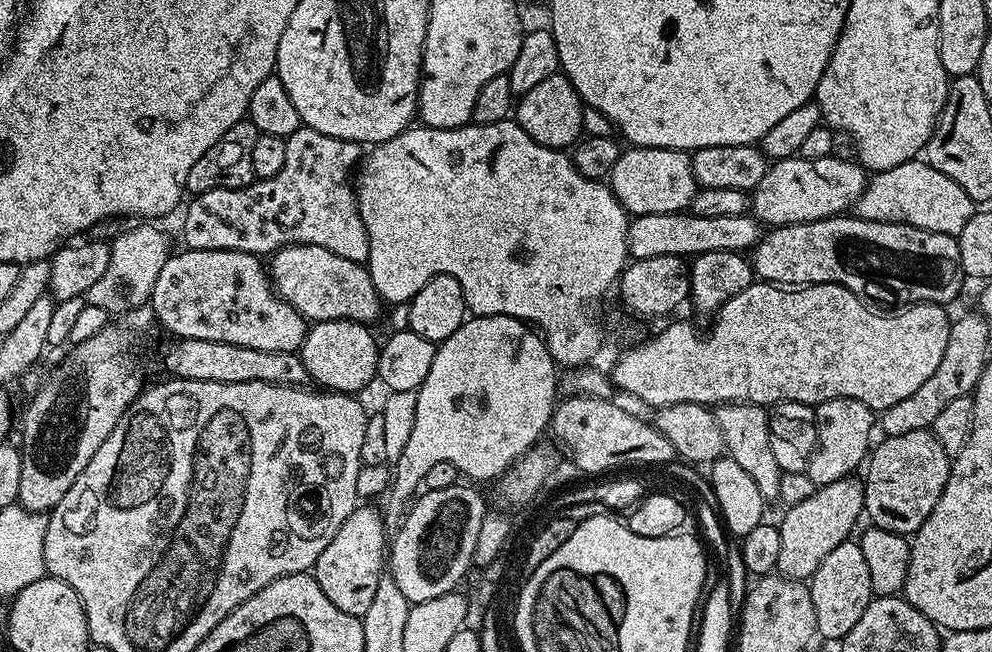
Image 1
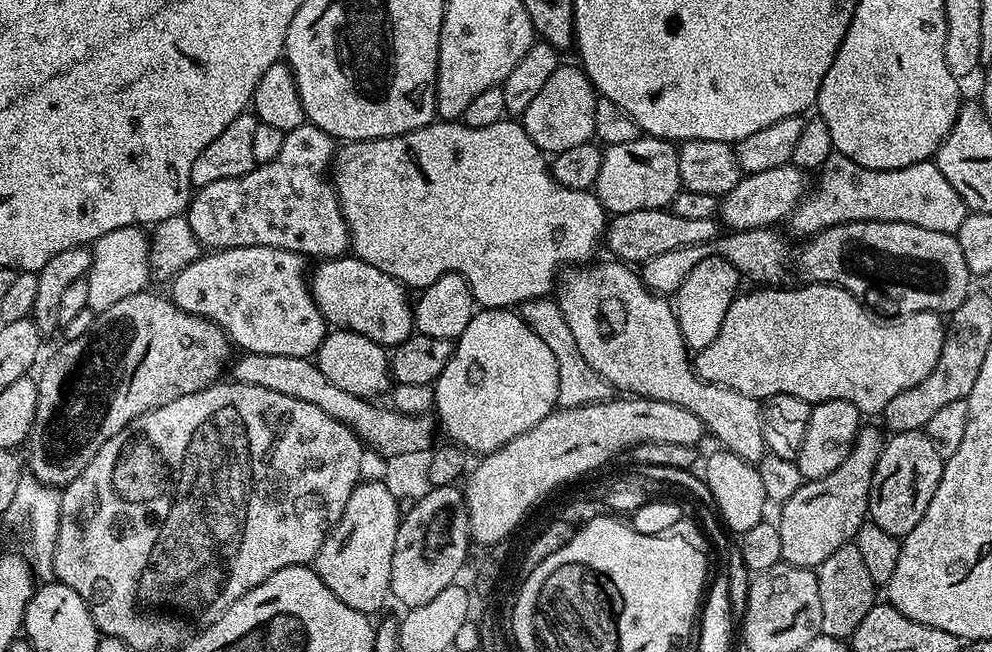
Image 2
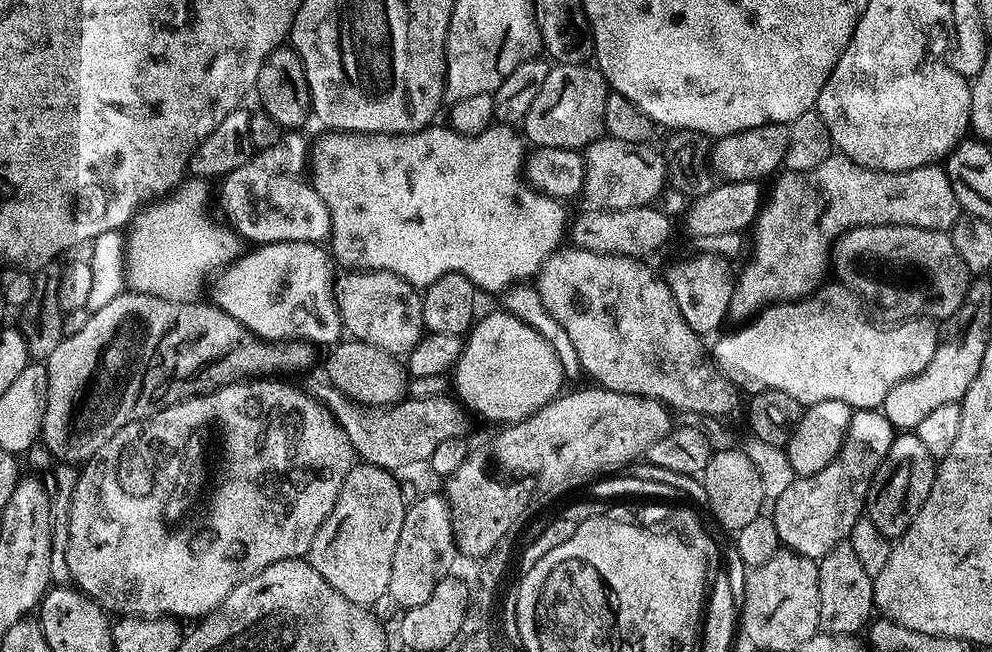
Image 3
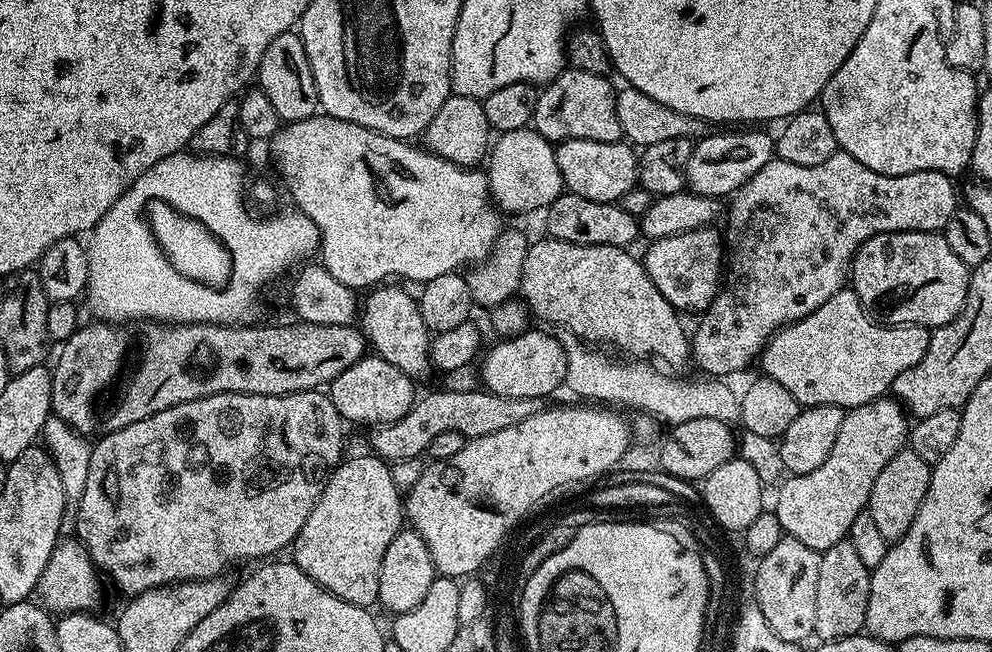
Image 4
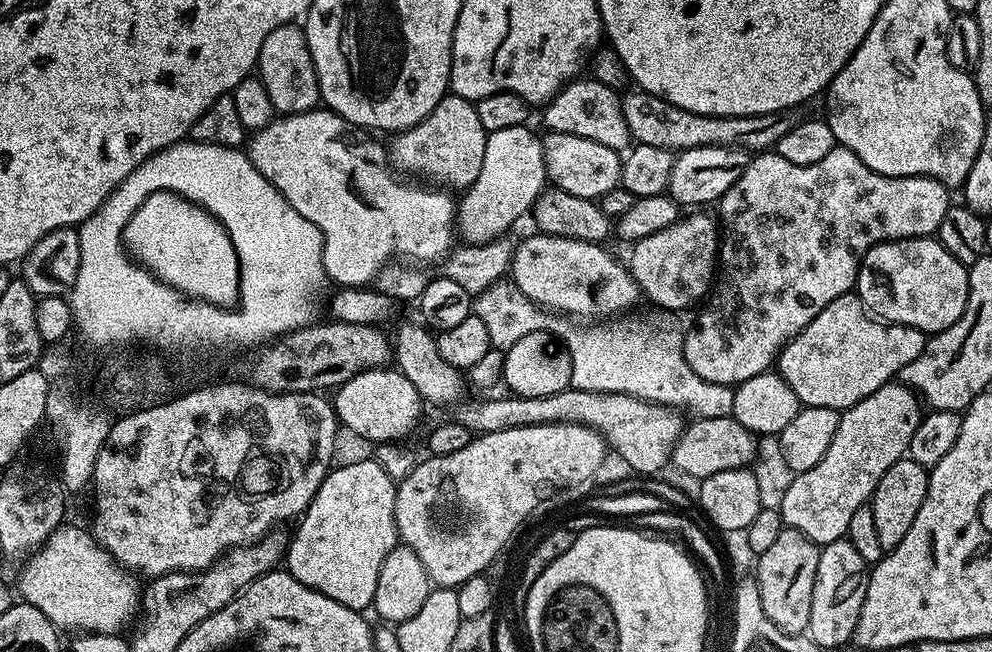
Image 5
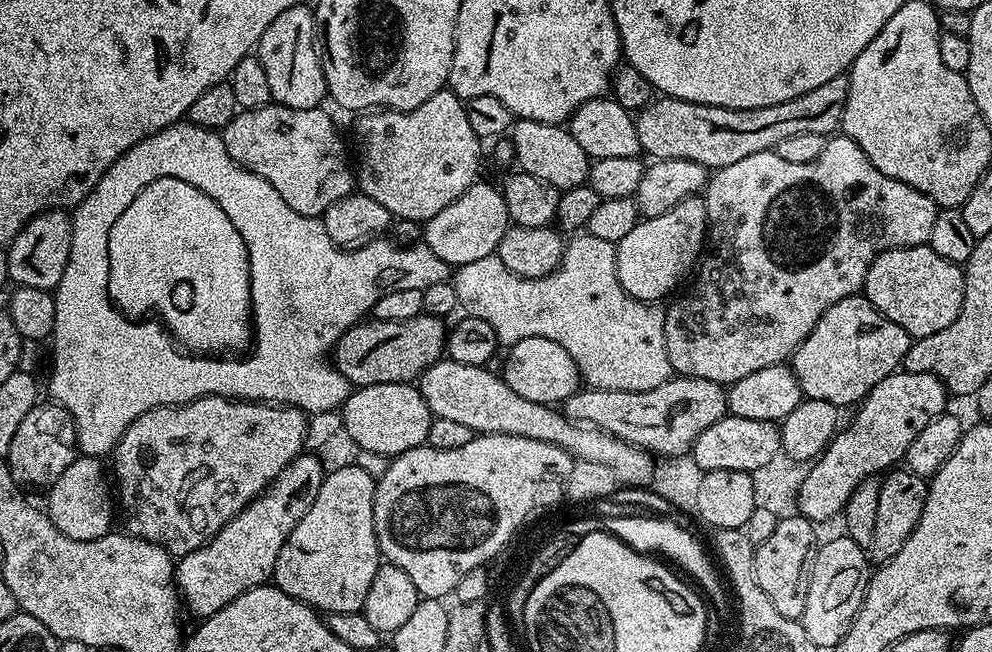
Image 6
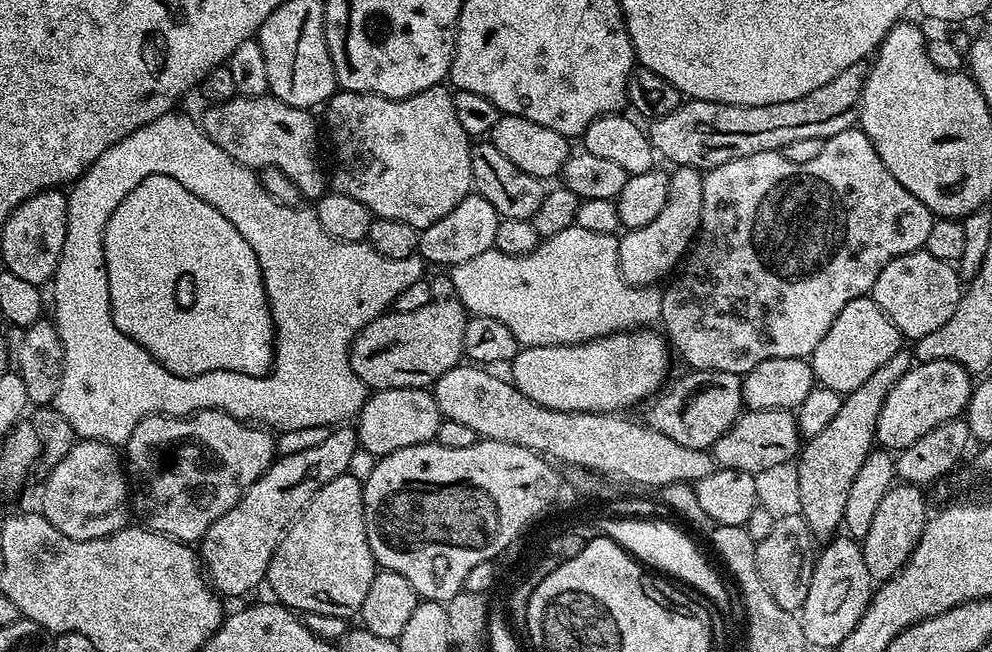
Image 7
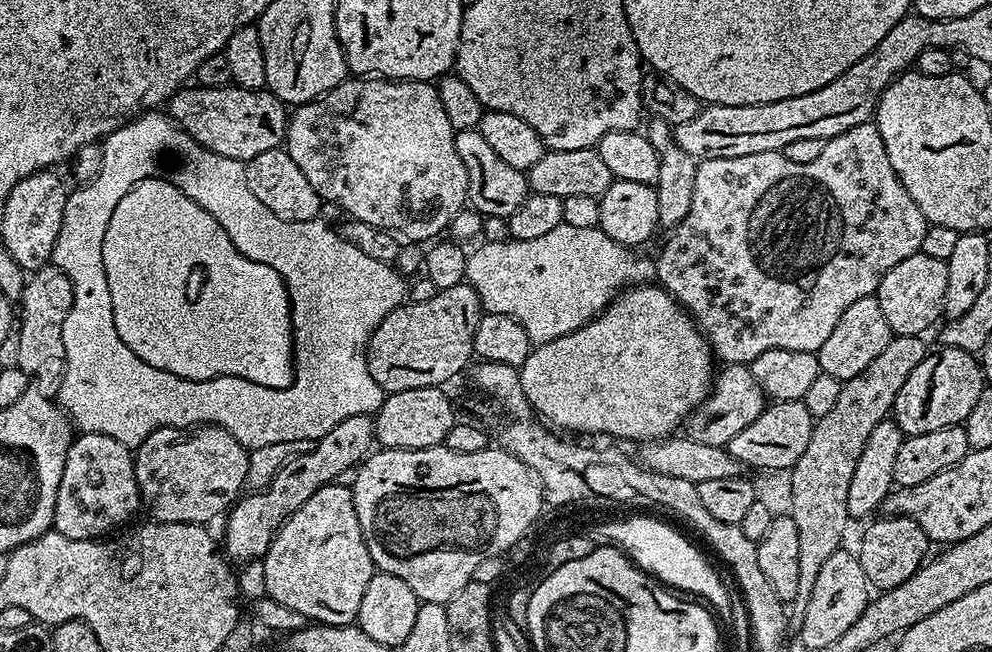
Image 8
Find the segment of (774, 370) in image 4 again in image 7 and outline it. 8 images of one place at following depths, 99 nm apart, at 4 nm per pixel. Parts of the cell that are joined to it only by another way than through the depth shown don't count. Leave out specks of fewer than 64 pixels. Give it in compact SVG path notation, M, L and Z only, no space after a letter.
M871 295L854 298L854 302L846 302L842 314L834 318L834 326L826 330L822 342L813 350L810 357L812 374L815 383L822 388L829 388L841 394L858 390L878 366L890 362L894 354L902 350L900 331L890 322L890 318L876 305Z

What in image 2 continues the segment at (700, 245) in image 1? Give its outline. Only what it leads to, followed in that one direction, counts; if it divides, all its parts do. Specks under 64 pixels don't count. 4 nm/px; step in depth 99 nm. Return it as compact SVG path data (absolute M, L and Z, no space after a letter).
M651 208L650 210L634 210L630 214L615 214L607 221L603 243L613 257L632 266L639 266L644 261L658 254L666 254L666 250L678 250L682 246L695 244L711 244L718 235L717 221L706 218L678 218L668 208Z

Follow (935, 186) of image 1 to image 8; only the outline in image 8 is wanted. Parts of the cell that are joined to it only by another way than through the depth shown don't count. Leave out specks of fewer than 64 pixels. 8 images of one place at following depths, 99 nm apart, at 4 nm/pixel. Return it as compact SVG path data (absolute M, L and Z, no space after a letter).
M869 122L832 137L825 143L822 154L814 158L814 162L790 162L790 158L786 158L783 151L699 161L694 174L694 198L690 198L690 210L686 210L686 218L682 218L671 229L672 237L665 242L660 256L655 257L656 280L659 287L665 288L695 320L700 331L707 336L717 361L724 364L751 365L752 360L758 358L758 354L766 354L766 350L806 350L819 353L822 342L830 338L834 326L838 326L838 318L842 318L845 310L858 302L858 298L873 295L884 275L894 266L898 266L902 258L910 258L920 251L928 226L922 210L918 210L918 202L910 198L898 174L894 174L894 166L890 166L890 154L886 154L882 134L875 123Z

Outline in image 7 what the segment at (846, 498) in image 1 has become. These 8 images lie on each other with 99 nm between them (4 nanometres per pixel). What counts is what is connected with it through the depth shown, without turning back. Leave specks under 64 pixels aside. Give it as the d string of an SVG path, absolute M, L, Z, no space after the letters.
M925 360L908 369L907 374L900 379L882 402L882 412L878 414L876 426L876 441L881 449L893 454L899 454L910 442L918 442L922 434L934 430L934 426L942 426L942 422L955 420L968 407L968 399L972 396L974 387L973 377L956 362L949 360Z

